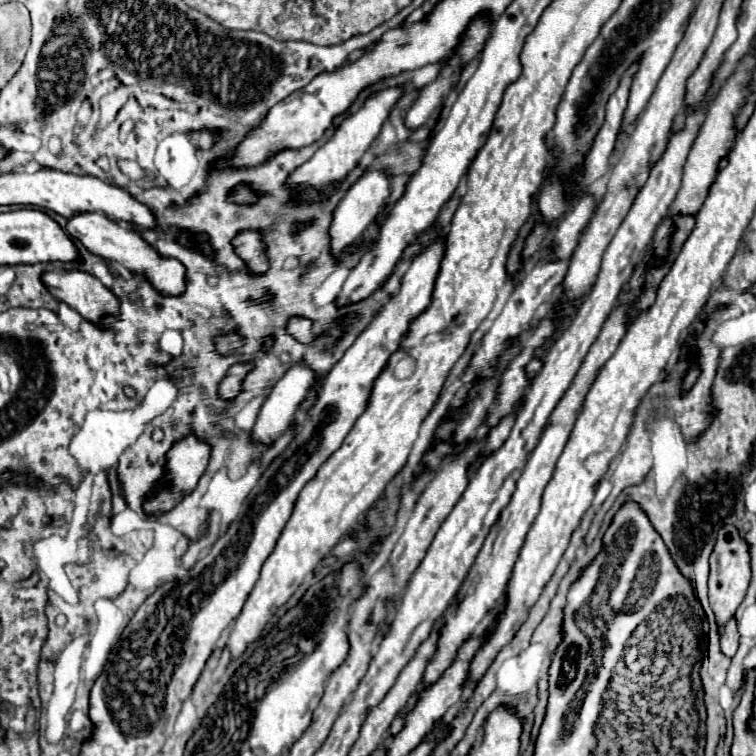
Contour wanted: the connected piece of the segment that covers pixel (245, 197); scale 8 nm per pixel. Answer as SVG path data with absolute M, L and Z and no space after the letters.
M239 186L233 196L231 196L233 202L239 202L239 204L249 204L249 202L257 202L257 194L251 192L247 186Z

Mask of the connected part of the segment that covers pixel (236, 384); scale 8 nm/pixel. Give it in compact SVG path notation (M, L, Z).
M237 362L229 368L225 380L219 384L219 396L225 398L225 400L233 400L237 398L237 394L241 394L243 390L243 382L247 378L247 374L255 368L253 362Z

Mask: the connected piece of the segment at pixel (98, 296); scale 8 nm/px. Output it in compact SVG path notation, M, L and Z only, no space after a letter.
M43 272L41 280L57 300L69 304L91 322L97 322L105 312L117 312L117 298L113 292L89 272Z

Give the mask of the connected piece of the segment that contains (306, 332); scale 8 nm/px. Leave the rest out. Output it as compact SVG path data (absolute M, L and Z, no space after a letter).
M291 318L287 326L289 334L301 342L311 342L311 322L305 318Z

